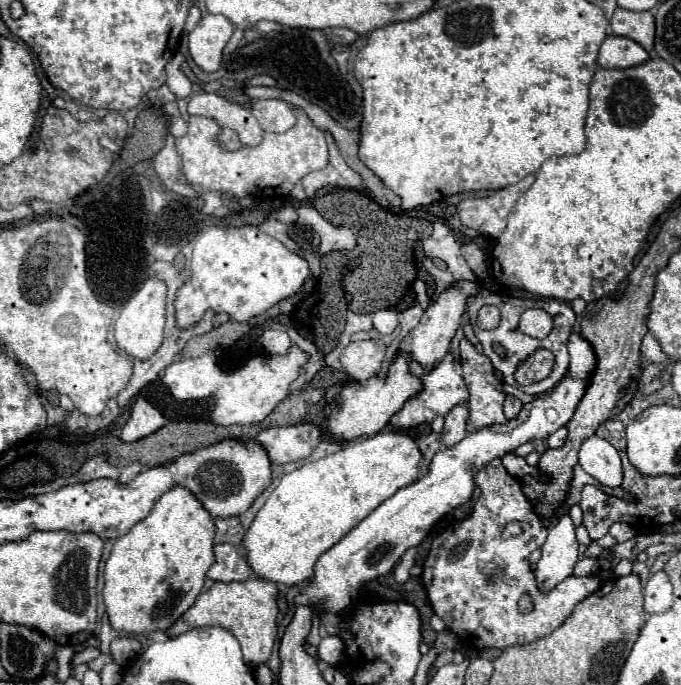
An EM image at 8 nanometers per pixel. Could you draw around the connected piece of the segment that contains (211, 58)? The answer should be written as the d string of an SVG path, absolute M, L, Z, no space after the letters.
M208 13L200 19L190 33L190 57L202 71L212 73L220 67L222 49L232 37L232 31L232 23L224 15Z

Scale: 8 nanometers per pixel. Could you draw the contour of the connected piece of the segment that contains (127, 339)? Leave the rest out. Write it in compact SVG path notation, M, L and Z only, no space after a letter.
M148 279L126 301L126 305L122 307L122 313L116 321L116 327L114 327L116 345L120 351L124 351L126 355L132 355L134 359L140 359L140 361L146 361L156 353L156 349L160 347L162 337L164 337L164 313L166 313L164 299L166 299L166 285L160 283L158 279Z

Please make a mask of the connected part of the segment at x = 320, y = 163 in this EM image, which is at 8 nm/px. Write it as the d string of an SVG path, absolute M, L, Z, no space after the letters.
M298 113L298 123L294 129L286 133L266 133L264 143L260 147L242 147L236 153L222 151L214 141L220 125L208 117L190 117L188 133L176 139L178 155L182 157L182 171L188 183L202 185L206 191L228 191L234 197L256 195L256 197L272 197L274 191L282 189L282 197L294 189L294 185L308 173L326 167L328 163L328 147L324 141L324 133L314 127L314 123L302 113Z

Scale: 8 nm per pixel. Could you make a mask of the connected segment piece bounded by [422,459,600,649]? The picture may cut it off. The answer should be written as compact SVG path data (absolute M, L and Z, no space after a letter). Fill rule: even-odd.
M494 459L474 473L474 483L482 493L472 507L470 517L458 521L442 533L440 547L430 547L428 559L424 561L422 583L426 587L427 597L434 613L460 637L466 647L506 649L512 645L532 643L556 631L572 615L580 601L596 593L600 579L596 575L572 575L550 593L540 593L536 589L528 555L534 549L540 549L540 543L546 541L548 531L532 513L532 505L522 495L518 479L506 473L500 459ZM510 521L520 521L522 533L512 539L504 539L502 531ZM524 593L528 593L534 603L534 609L528 613L518 609L518 601Z

